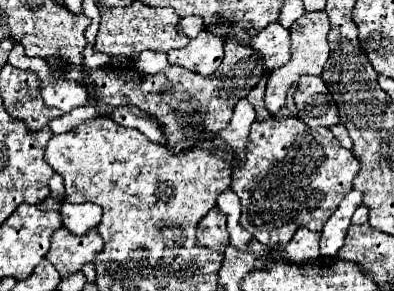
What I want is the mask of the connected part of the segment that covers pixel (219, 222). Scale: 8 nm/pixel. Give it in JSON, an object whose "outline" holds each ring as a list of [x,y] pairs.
{"outline":[[[214,207],[210,209],[198,223],[198,243],[200,247],[210,247],[214,251],[224,251],[228,247],[228,231],[226,231],[226,215]]]}

